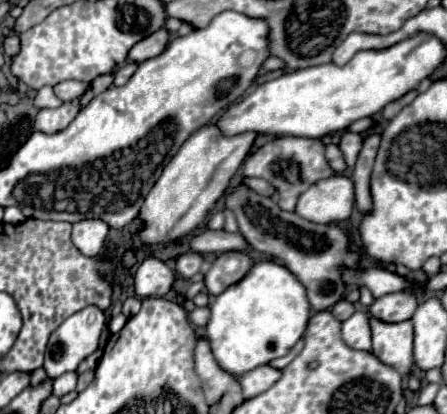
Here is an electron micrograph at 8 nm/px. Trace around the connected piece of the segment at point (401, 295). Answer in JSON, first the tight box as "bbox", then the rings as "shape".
{"bbox":[369,291,417,323],"shape":[[[399,291],[399,293],[389,293],[373,301],[369,307],[369,313],[387,321],[387,323],[397,323],[413,317],[413,311],[417,309],[417,299],[411,291]]]}

